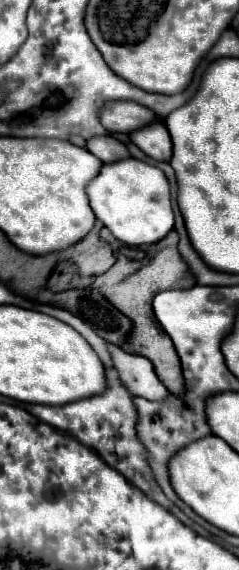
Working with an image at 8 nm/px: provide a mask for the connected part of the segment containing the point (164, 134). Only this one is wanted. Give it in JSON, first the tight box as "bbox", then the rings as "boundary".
{"bbox":[130,124,172,162],"boundary":[[[150,124],[130,134],[132,142],[150,158],[158,162],[170,162],[172,140],[164,124]]]}

